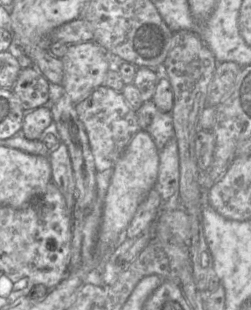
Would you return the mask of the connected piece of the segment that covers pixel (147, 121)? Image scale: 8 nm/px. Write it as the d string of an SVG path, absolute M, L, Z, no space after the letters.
M152 99L144 101L136 110L136 115L140 129L152 137L158 150L163 149L167 141L175 137L171 113L159 110Z

